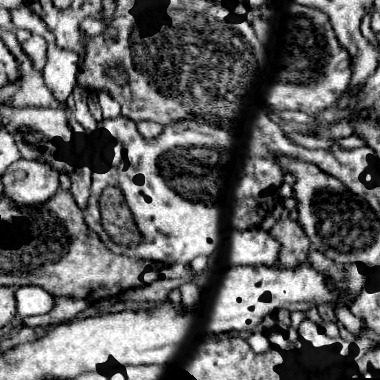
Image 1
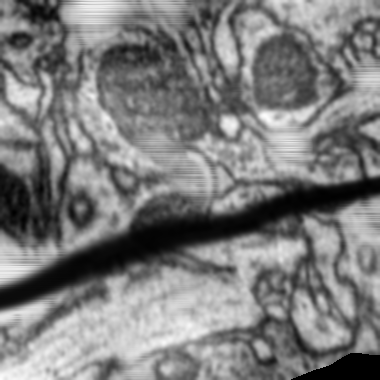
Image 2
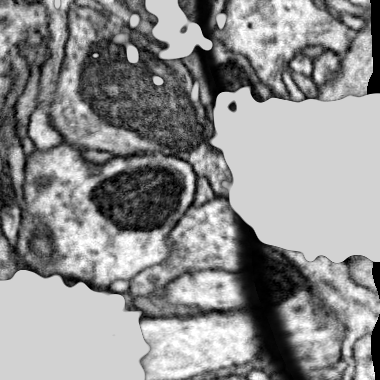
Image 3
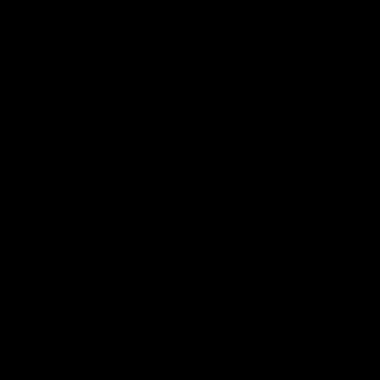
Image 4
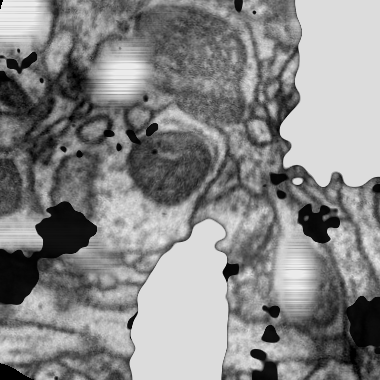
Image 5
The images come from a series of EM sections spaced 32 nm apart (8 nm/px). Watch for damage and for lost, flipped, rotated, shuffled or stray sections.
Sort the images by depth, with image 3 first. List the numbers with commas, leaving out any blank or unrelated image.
3, 2, 1, 5

